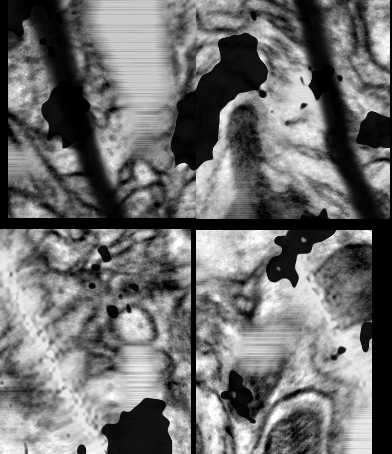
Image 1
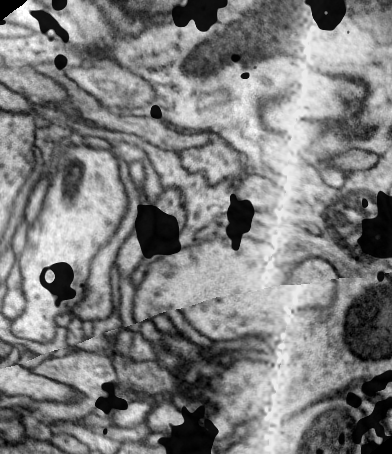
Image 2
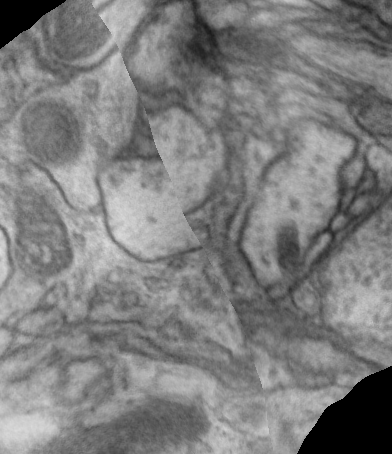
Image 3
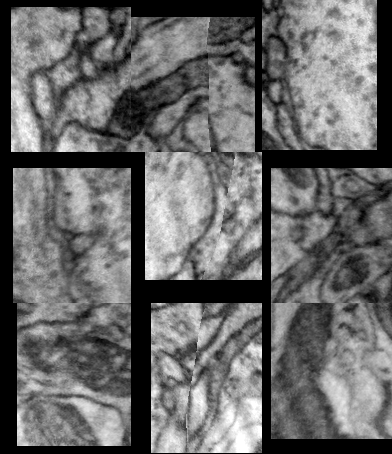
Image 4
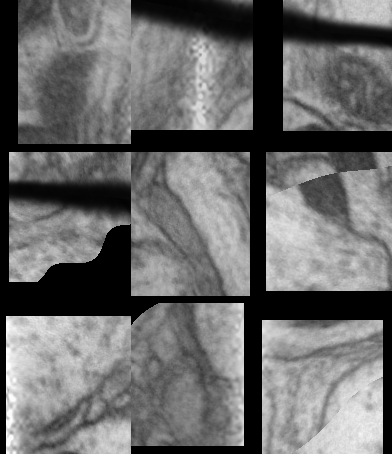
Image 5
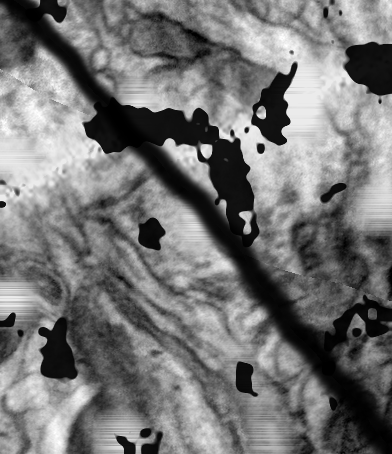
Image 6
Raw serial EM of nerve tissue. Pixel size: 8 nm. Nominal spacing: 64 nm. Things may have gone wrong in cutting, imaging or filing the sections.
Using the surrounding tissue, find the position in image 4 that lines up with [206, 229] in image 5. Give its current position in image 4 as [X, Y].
[190, 55]

